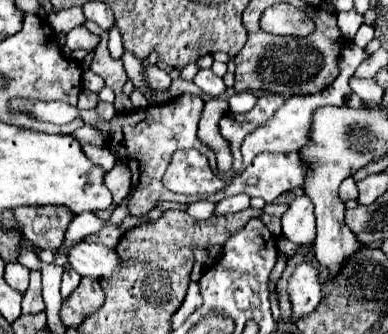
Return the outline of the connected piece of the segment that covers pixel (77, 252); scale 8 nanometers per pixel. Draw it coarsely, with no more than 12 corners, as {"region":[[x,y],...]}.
{"region":[[76,244],[68,260],[80,276],[108,278],[122,266],[116,250]]}

